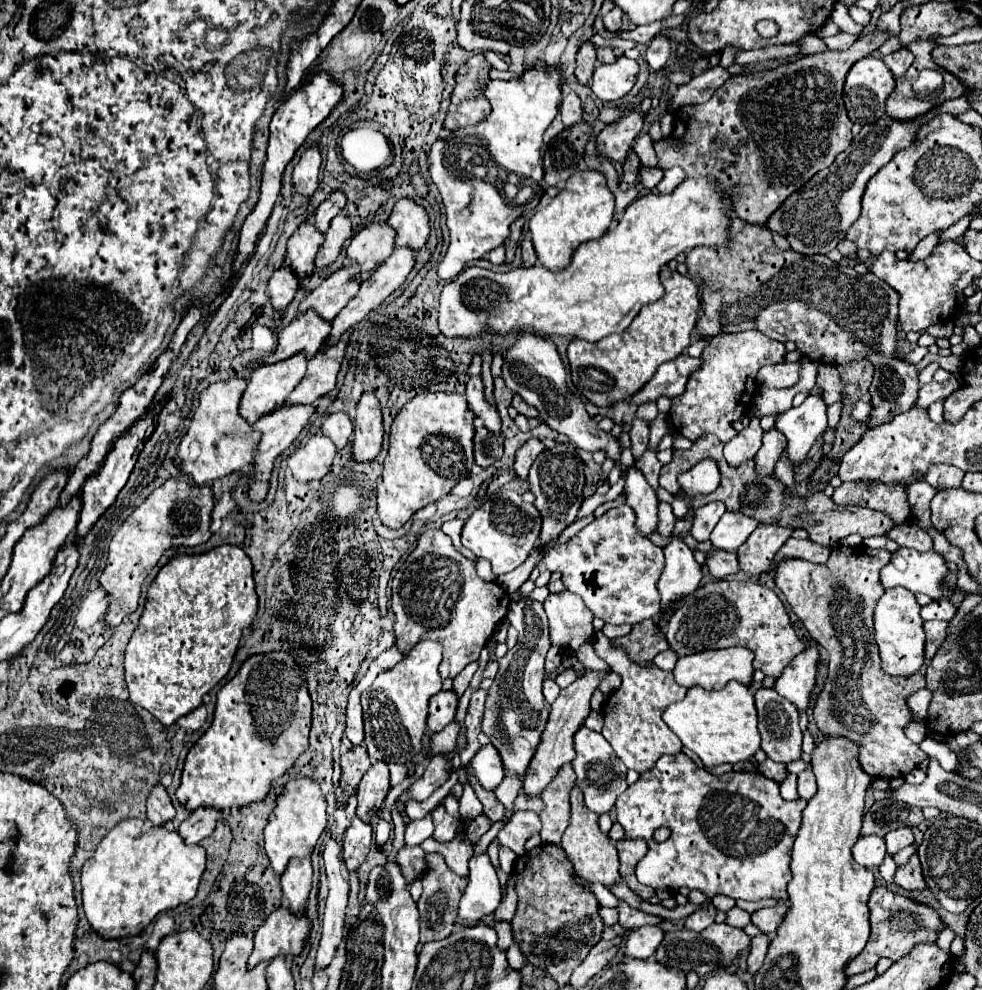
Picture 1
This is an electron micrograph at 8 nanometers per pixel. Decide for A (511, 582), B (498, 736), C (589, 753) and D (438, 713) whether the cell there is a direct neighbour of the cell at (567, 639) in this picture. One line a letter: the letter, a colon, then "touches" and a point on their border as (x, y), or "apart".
A: apart
B: touches (547, 623)
C: apart
D: apart

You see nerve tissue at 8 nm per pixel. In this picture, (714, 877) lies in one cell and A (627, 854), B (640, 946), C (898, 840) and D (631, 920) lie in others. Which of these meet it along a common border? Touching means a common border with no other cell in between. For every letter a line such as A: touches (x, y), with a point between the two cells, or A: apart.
A: touches (639, 860)
B: apart
C: apart
D: apart

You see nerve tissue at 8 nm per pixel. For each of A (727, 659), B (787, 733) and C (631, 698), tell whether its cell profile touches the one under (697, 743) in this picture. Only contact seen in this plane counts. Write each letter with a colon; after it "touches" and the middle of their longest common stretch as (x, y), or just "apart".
A: touches (718, 689)
B: touches (757, 721)
C: touches (666, 723)

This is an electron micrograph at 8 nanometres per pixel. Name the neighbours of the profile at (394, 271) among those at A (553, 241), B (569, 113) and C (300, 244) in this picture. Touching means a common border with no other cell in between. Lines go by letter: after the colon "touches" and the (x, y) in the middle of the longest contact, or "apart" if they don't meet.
A: apart
B: apart
C: apart

